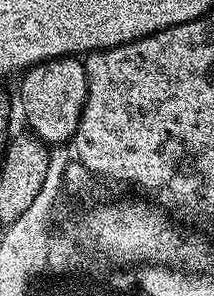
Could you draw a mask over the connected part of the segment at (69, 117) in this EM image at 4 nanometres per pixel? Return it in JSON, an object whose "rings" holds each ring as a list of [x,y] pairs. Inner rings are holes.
{"rings":[[[75,56],[54,58],[22,71],[19,80],[19,106],[27,121],[26,129],[48,144],[70,143],[77,132],[87,99],[87,73],[83,62]]]}

